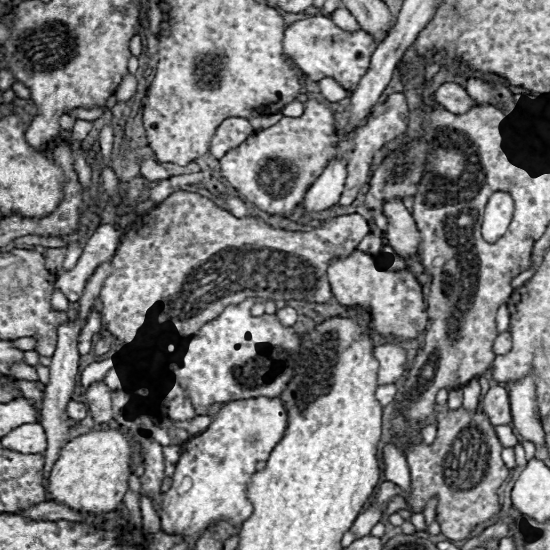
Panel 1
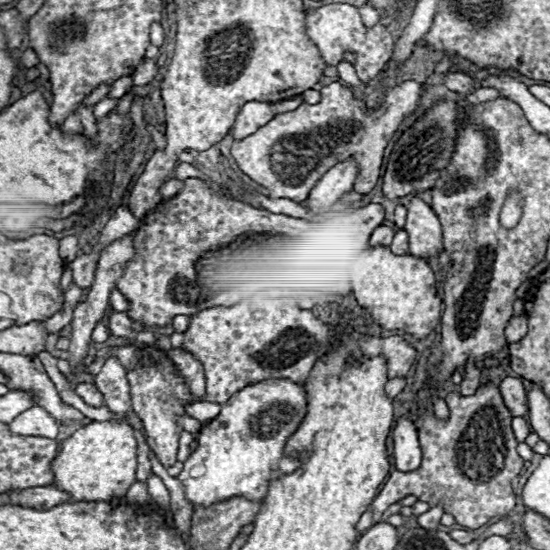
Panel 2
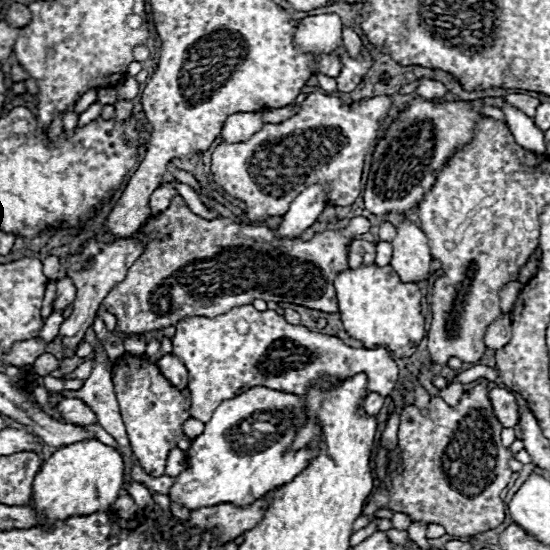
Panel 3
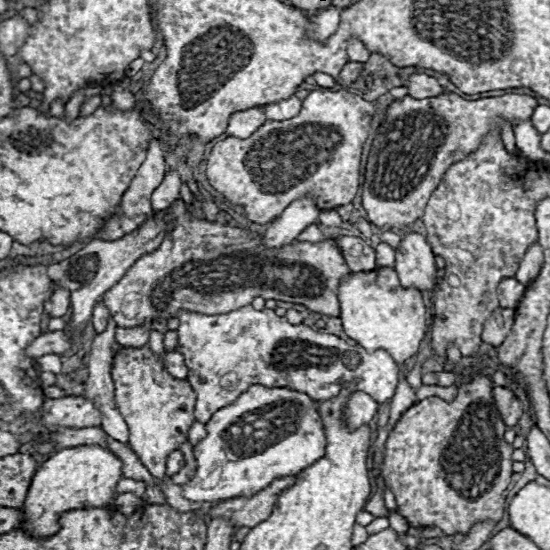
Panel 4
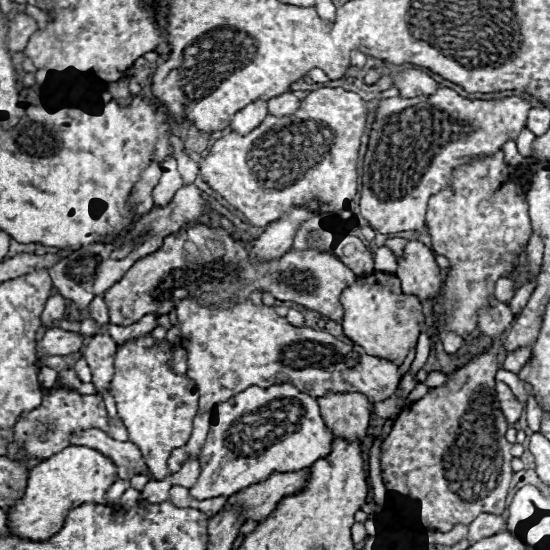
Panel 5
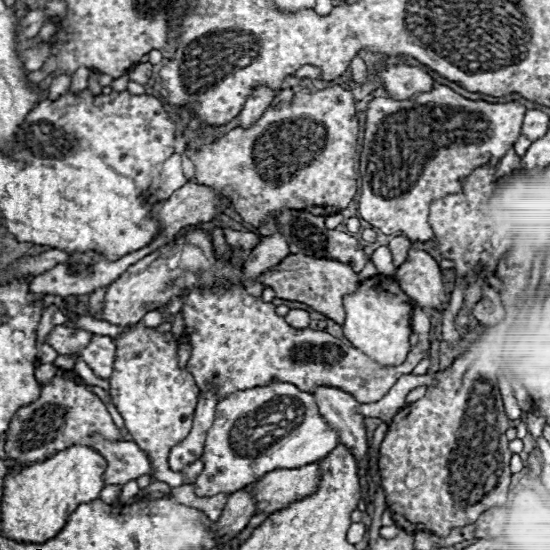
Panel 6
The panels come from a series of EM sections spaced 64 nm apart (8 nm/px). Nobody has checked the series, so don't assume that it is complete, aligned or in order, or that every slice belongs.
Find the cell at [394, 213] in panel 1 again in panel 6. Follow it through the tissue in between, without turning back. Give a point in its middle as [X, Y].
[420, 278]

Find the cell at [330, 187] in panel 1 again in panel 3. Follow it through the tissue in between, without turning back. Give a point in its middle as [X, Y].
[303, 213]

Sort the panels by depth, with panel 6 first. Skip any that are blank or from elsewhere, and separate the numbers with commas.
6, 5, 4, 3, 2, 1

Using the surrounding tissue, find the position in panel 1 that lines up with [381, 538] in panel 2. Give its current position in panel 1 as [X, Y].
[369, 549]

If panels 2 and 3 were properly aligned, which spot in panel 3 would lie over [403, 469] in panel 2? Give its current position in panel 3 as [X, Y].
[390, 481]

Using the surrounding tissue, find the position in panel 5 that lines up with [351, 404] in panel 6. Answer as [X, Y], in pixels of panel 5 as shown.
[351, 404]

